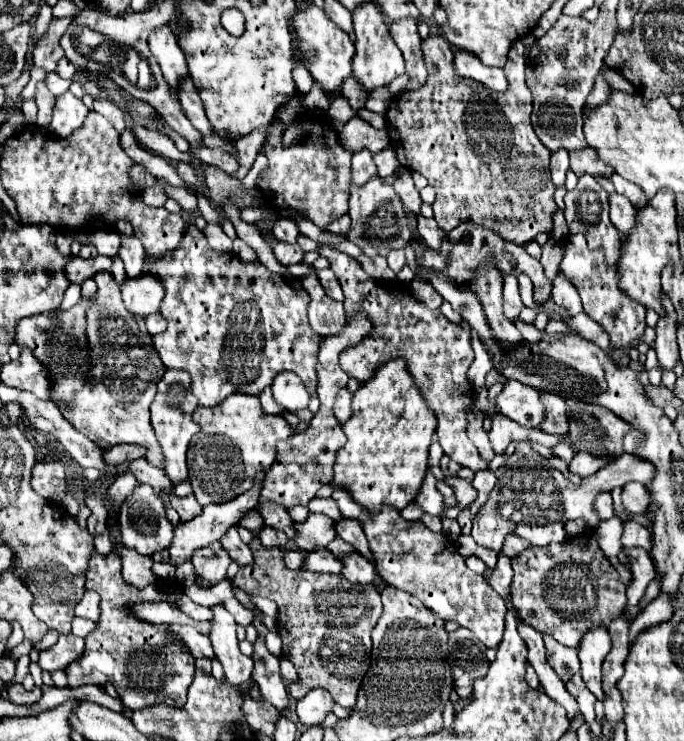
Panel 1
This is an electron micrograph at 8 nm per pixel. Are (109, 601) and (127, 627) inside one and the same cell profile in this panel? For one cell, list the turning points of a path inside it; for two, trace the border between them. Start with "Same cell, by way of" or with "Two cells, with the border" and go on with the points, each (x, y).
Same cell, by way of (113, 620)

